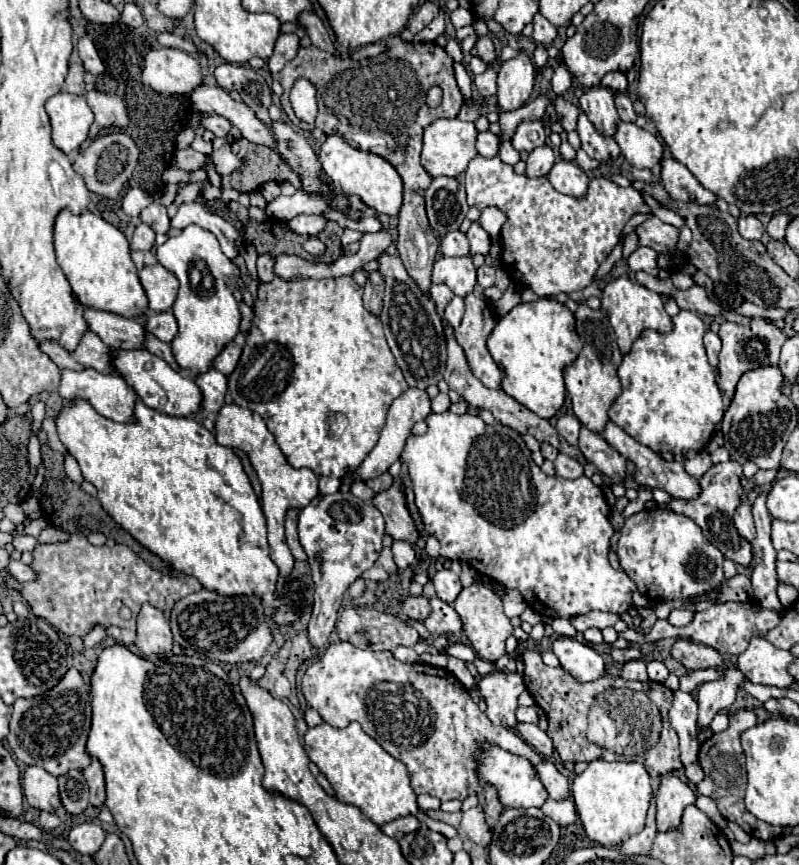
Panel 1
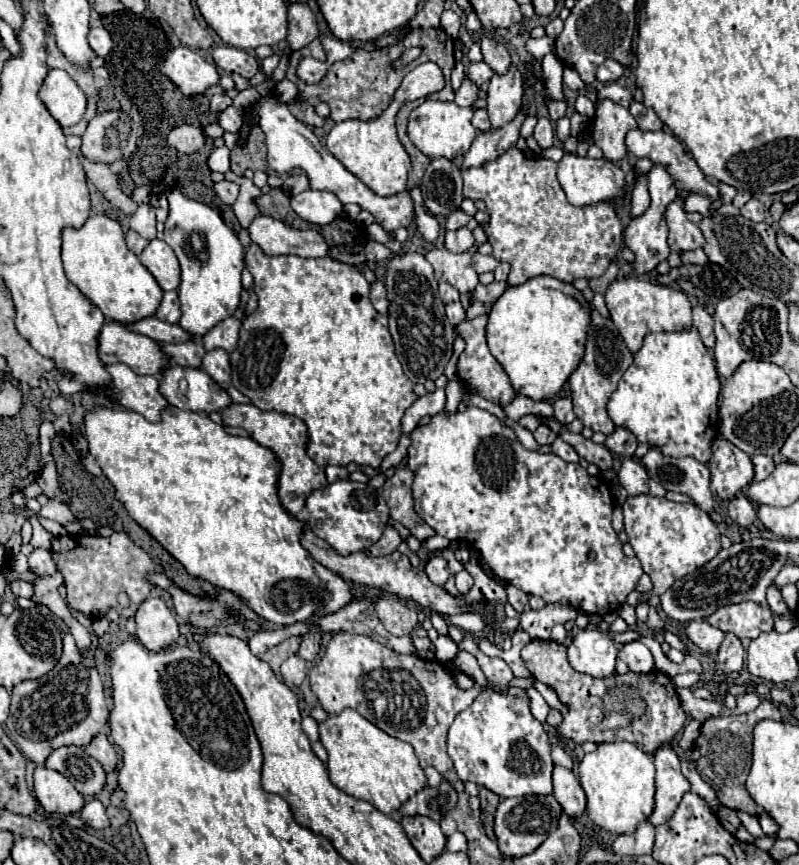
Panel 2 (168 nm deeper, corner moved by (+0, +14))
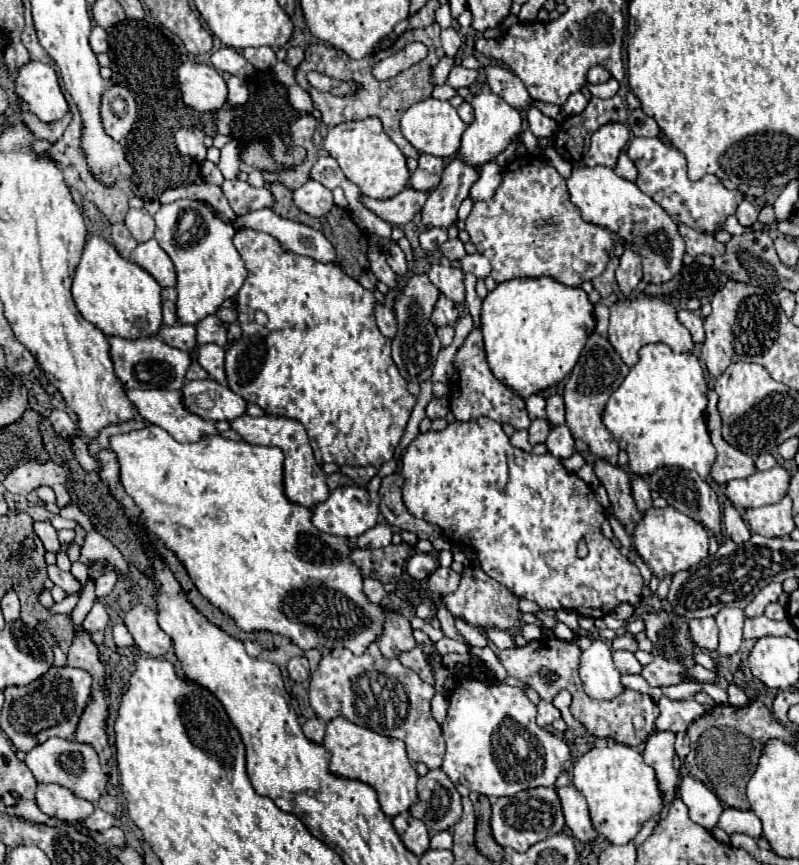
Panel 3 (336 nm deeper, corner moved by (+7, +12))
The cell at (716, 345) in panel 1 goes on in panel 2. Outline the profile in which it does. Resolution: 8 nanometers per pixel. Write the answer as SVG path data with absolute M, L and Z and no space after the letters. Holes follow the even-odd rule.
M693 307L693 325L697 327L703 343L713 349L715 347L715 335L713 335L713 317L703 307Z

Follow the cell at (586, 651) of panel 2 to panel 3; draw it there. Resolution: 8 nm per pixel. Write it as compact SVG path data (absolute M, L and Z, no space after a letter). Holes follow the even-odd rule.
M602 639L592 641L580 659L580 679L592 699L614 699L624 691L620 673L612 663L612 651Z

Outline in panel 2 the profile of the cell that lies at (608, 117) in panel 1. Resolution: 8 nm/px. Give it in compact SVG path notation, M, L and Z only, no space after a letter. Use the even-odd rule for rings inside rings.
M611 99L595 101L595 119L593 119L593 139L595 145L603 151L607 161L621 161L627 153L625 135L629 129L635 129L637 123L633 115Z

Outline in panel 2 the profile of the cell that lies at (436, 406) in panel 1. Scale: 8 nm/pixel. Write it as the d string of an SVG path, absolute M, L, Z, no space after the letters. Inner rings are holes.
M435 389L433 393L427 393L425 397L419 397L403 415L401 419L401 433L409 435L415 427L417 421L425 415L435 415L445 409L445 389Z

